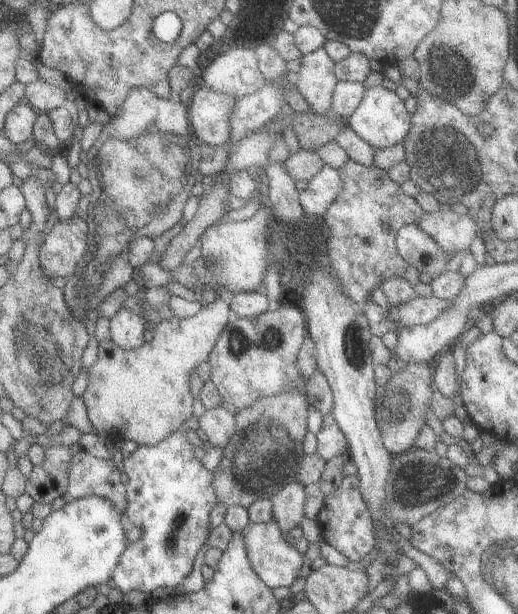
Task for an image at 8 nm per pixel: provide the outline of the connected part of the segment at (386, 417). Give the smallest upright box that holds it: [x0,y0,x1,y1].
[375,362,433,454]

